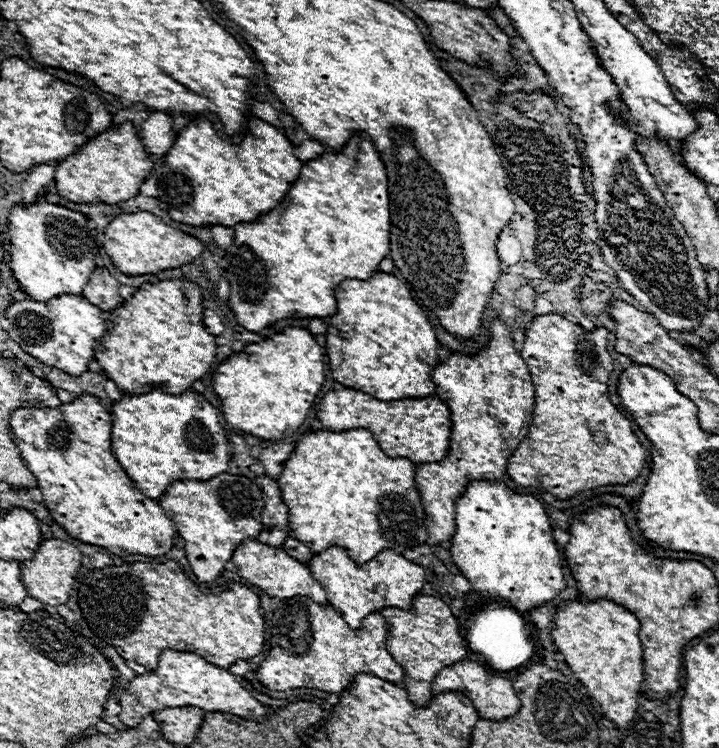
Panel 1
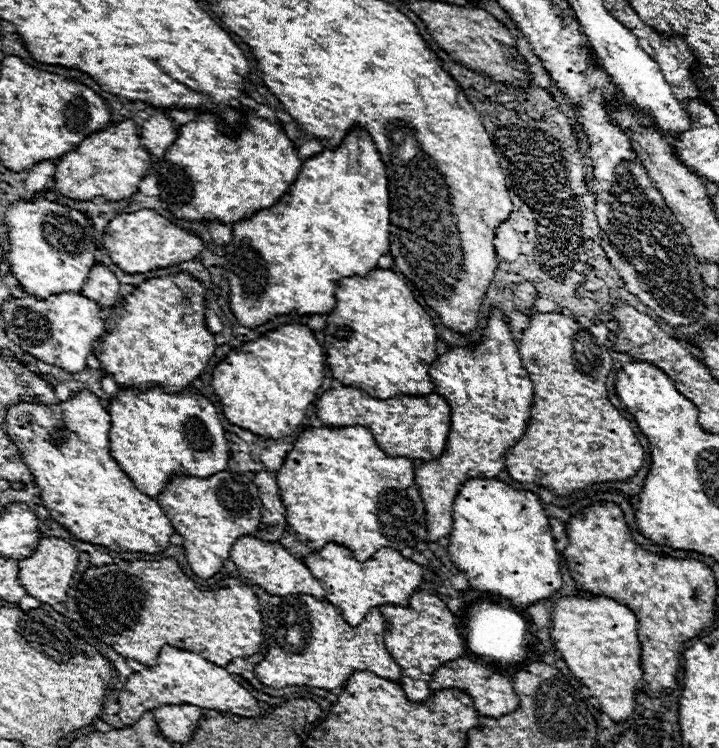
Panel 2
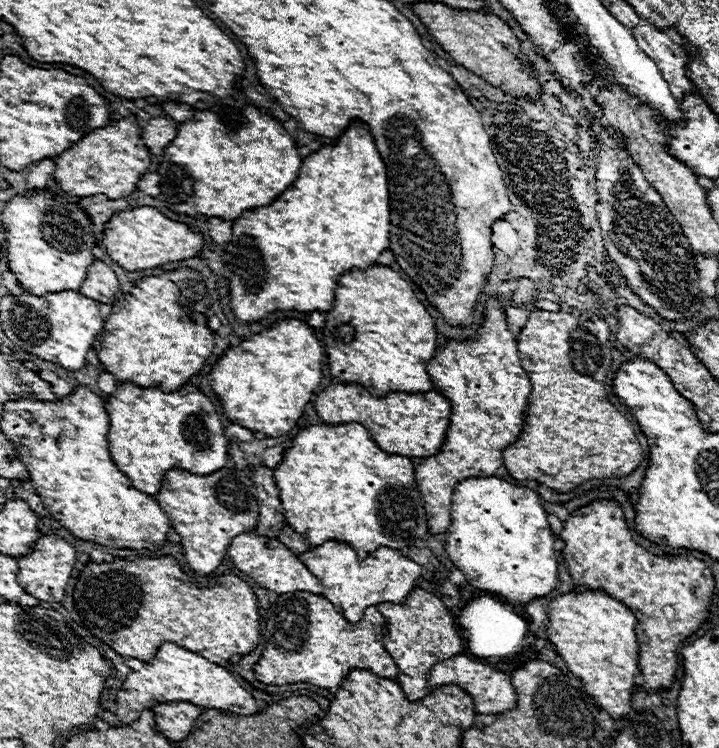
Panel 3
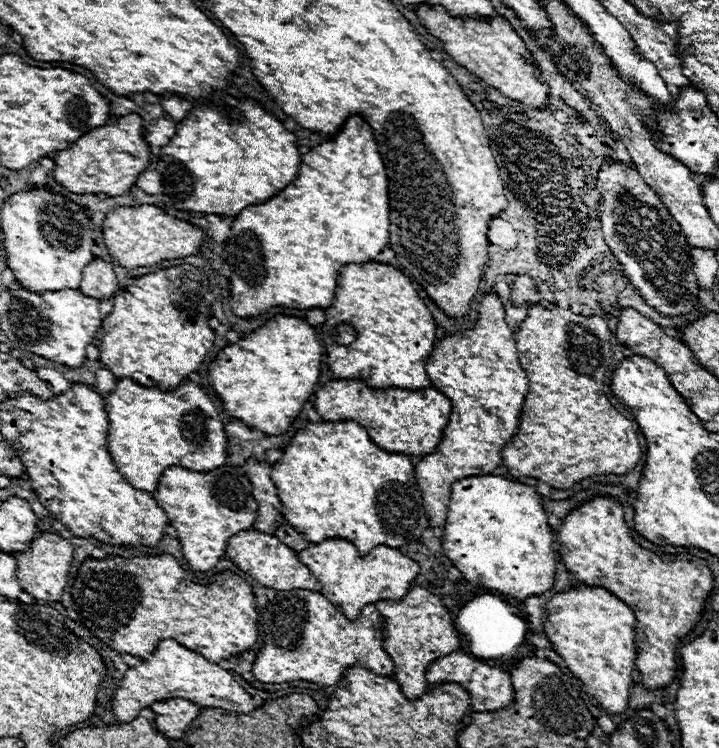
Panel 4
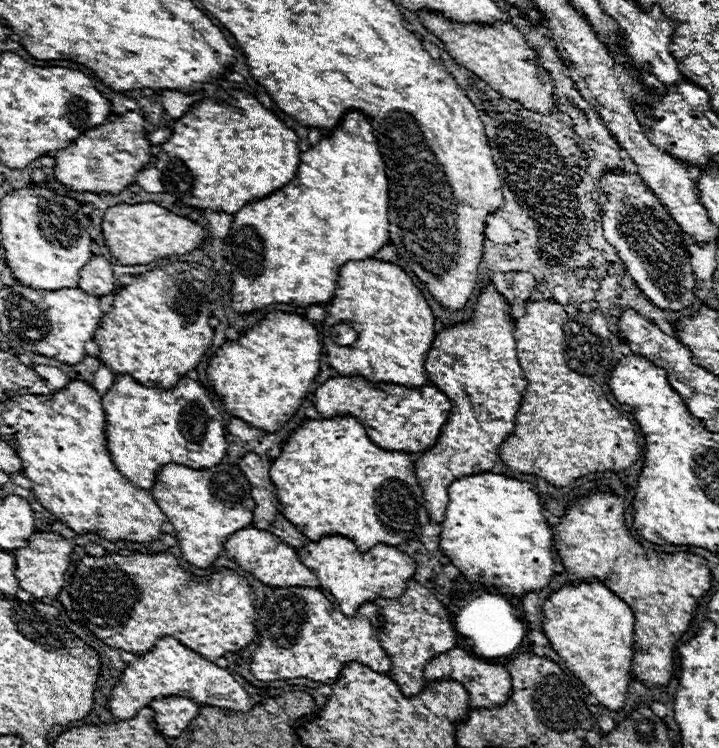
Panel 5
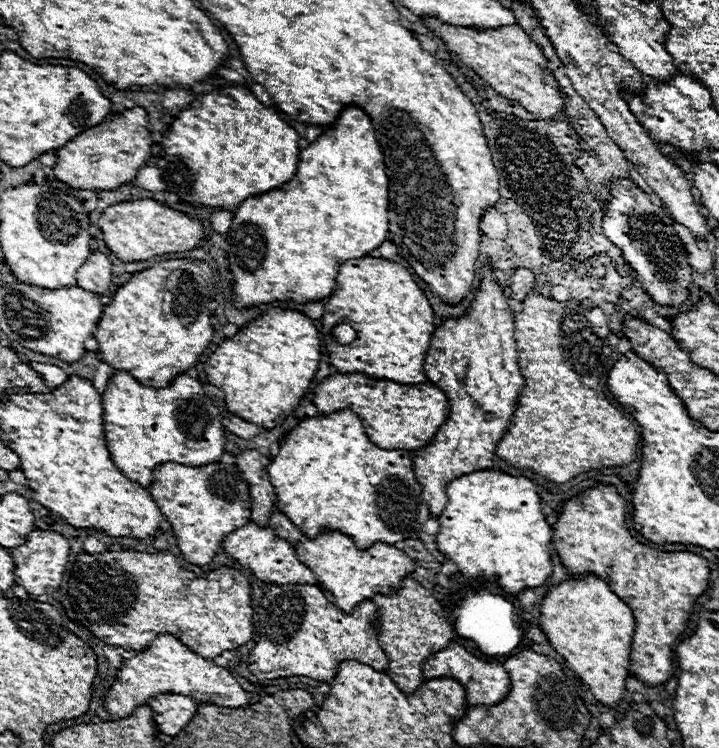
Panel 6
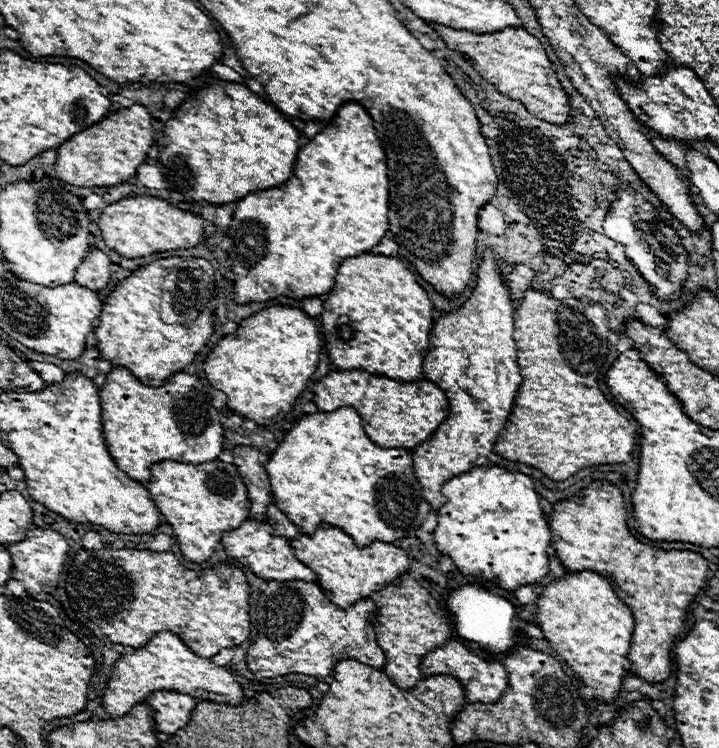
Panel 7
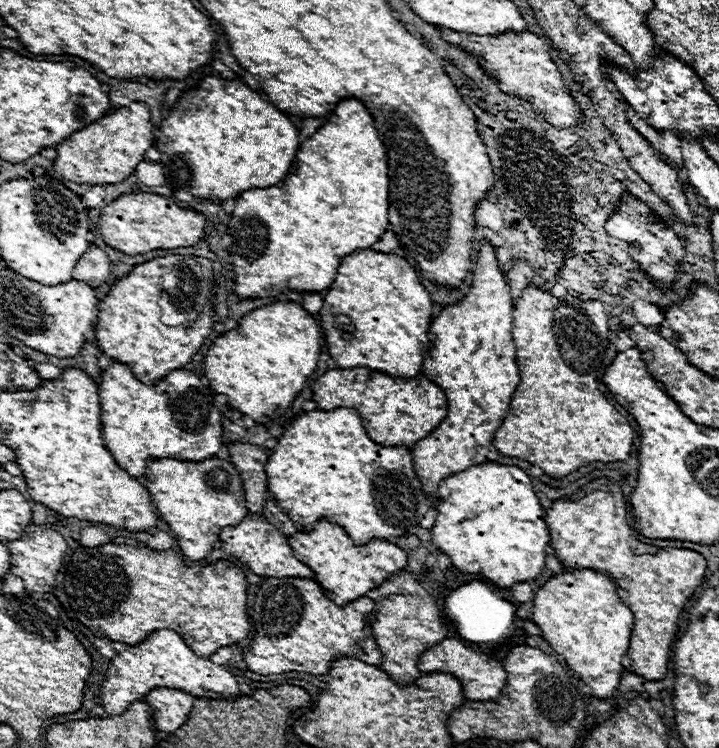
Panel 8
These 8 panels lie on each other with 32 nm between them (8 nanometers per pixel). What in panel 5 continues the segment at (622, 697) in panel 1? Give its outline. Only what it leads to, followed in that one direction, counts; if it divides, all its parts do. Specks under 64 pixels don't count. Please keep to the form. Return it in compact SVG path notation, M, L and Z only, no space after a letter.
M570 582L554 590L542 606L542 630L548 636L552 648L564 658L566 666L586 684L588 692L608 710L620 710L626 700L628 680L632 678L632 646L634 646L634 614L630 606L610 594L602 582Z

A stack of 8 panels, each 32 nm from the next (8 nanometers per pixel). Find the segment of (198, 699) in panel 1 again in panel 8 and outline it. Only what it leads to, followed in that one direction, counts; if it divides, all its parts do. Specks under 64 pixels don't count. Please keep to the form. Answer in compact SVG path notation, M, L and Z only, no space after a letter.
M166 628L148 634L146 640L138 646L126 644L124 650L116 652L116 656L108 664L106 678L100 688L100 700L104 710L114 716L126 712L130 702L142 700L152 688L176 688L192 696L214 698L230 698L240 694L236 678L224 666L214 664L210 658L196 656L178 636L178 632Z

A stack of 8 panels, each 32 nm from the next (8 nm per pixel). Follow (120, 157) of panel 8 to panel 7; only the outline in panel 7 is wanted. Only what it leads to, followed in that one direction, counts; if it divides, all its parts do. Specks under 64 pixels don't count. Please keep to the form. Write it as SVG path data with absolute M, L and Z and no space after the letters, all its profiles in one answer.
M132 104L130 108L120 108L108 114L94 126L74 134L56 152L56 176L74 186L114 186L126 182L136 174L136 168L146 160L148 150L154 144L154 132L150 124L150 114L142 104Z

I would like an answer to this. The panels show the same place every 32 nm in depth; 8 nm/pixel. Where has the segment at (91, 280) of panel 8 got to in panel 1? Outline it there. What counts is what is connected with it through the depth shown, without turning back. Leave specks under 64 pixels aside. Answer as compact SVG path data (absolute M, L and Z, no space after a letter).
M94 268L88 284L82 290L82 296L94 302L100 310L114 310L122 302L118 286L120 282L106 268Z

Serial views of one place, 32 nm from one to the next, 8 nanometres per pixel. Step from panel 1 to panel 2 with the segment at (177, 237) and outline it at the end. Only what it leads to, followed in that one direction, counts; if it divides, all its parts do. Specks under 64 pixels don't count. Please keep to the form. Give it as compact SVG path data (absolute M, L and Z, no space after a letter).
M142 208L138 212L118 214L114 216L104 230L104 248L108 250L108 256L116 266L120 266L124 272L148 272L154 268L166 268L176 262L194 260L202 248L204 242L200 236L190 234L188 230L172 224L158 212L150 208Z

